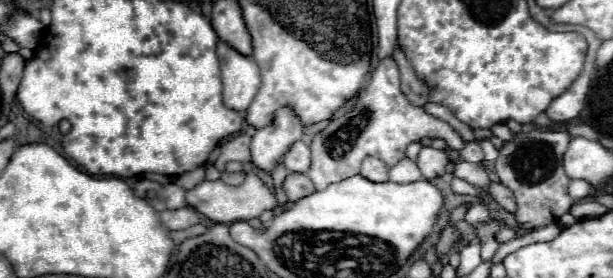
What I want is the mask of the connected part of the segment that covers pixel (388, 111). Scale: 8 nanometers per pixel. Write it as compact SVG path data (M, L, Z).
M384 58L372 72L368 86L358 98L358 104L344 116L334 118L322 132L314 134L310 144L312 164L308 176L316 190L324 190L328 184L360 174L360 164L366 156L378 156L388 166L394 166L404 158L406 146L410 142L420 142L426 136L446 140L452 150L460 150L464 146L464 140L450 128L448 122L428 114L422 106L414 106L406 98L400 88L400 70L396 60Z

